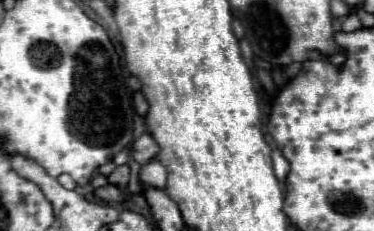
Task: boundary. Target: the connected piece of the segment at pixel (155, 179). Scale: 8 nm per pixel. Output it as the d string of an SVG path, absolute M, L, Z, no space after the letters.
M152 161L152 163L146 163L142 165L140 169L140 179L144 185L152 185L152 187L160 187L164 189L166 187L166 169L162 167L160 161Z

